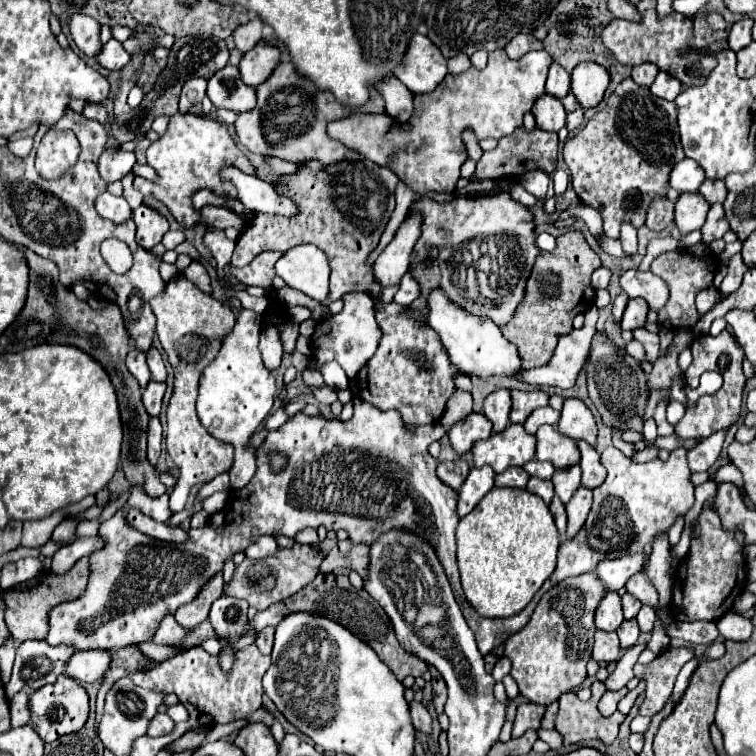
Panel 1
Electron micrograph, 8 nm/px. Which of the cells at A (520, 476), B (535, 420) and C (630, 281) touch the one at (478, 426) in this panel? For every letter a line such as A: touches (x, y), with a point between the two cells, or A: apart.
A: apart
B: apart
C: apart

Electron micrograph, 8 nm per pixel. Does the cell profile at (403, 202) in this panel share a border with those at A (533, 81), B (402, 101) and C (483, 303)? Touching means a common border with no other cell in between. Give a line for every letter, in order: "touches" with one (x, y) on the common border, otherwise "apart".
A: touches (410, 188)
B: apart
C: touches (412, 202)

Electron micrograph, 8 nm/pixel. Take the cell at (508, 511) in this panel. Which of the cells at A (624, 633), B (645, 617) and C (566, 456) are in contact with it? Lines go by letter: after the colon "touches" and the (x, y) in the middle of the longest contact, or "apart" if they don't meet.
A: apart
B: apart
C: apart

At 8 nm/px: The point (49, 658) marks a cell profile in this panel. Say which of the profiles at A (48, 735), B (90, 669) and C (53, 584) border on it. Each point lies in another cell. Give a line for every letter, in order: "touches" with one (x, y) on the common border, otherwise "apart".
A: touches (49, 683)
B: touches (68, 662)
C: touches (31, 638)

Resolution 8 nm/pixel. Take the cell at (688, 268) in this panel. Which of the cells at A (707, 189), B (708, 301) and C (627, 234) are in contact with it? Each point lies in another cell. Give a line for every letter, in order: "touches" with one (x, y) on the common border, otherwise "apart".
A: apart
B: touches (695, 299)
C: apart

